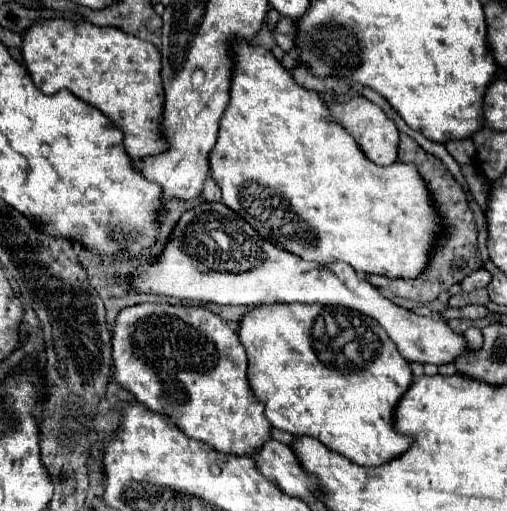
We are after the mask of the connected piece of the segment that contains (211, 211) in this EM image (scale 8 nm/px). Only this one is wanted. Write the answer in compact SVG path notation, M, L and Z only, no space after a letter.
M200 203L182 213L168 243L152 261L138 265L126 279L114 275L110 283L128 283L146 295L192 299L216 305L272 305L272 303L318 303L340 305L376 319L396 343L406 361L452 363L470 347L438 317L422 317L386 299L374 285L358 275L348 263L330 265L304 261L256 233L256 229L224 203Z

